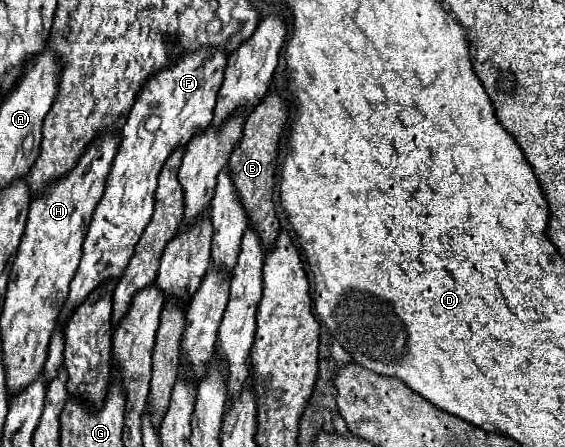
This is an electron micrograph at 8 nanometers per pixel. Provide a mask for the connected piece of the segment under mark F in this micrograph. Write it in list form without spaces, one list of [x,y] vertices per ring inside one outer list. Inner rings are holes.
[[[202,48],[196,52],[186,52],[176,60],[176,64],[164,68],[162,72],[154,74],[148,84],[140,90],[130,116],[120,132],[120,146],[118,154],[114,156],[106,190],[102,200],[96,206],[94,218],[90,222],[84,248],[82,248],[82,260],[76,270],[74,280],[70,282],[70,294],[68,300],[58,316],[56,330],[50,338],[48,348],[48,360],[44,364],[46,372],[46,384],[54,376],[58,376],[58,368],[64,364],[64,322],[74,312],[80,300],[86,298],[94,288],[98,288],[104,282],[116,282],[124,274],[132,254],[134,246],[140,240],[146,224],[152,218],[154,212],[154,192],[156,192],[156,180],[158,174],[166,162],[166,158],[176,148],[186,148],[186,144],[196,136],[198,132],[204,132],[206,126],[212,122],[216,94],[220,90],[222,78],[226,68],[226,54],[218,48]],[[150,116],[160,116],[162,124],[158,132],[150,134],[144,124]]]

